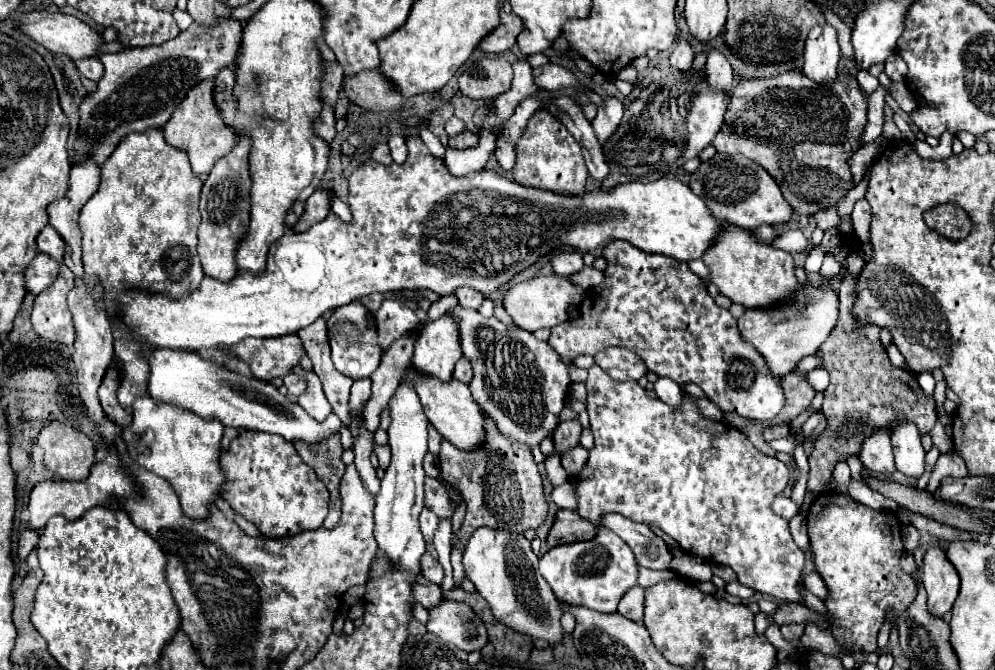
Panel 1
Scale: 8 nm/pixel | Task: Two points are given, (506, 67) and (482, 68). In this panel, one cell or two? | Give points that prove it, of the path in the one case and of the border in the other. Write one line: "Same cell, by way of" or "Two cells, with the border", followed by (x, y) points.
Same cell, by way of (494, 65)

